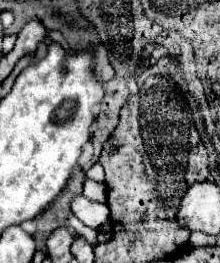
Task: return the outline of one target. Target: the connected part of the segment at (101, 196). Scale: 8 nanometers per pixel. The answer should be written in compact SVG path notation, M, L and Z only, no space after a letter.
M91 179L85 181L85 189L83 189L83 195L89 199L89 201L97 201L97 203L107 203L107 187L103 183L95 183Z

